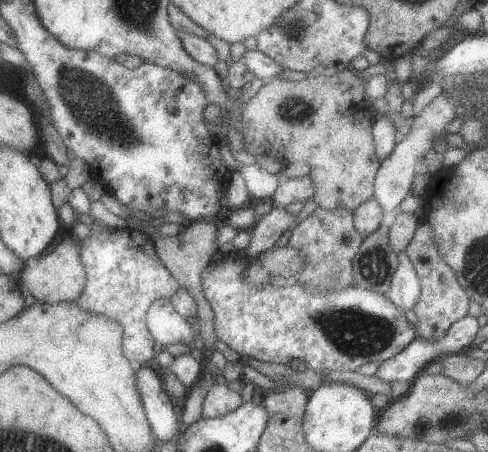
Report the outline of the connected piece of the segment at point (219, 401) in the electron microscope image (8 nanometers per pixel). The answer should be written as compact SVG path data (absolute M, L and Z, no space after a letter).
M215 383L210 387L203 402L202 417L220 418L233 413L243 404L243 397L239 393L229 389L227 383Z

